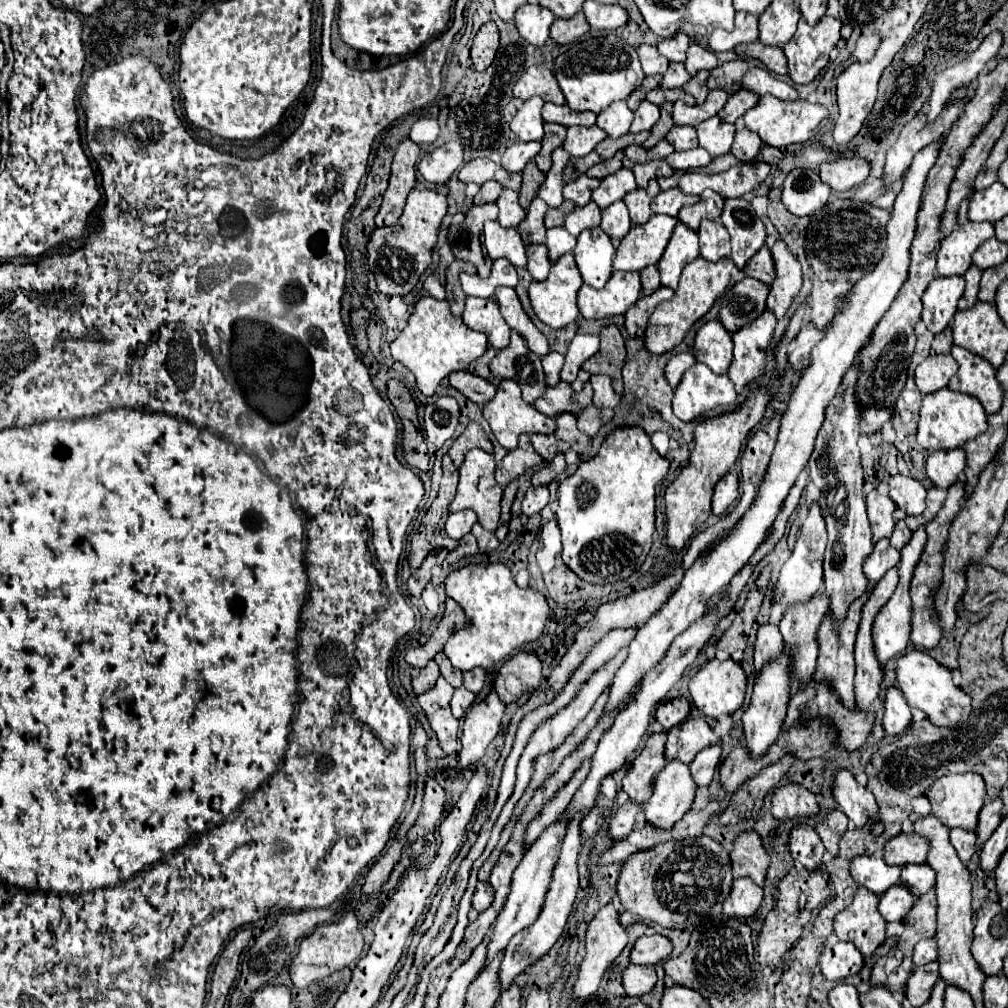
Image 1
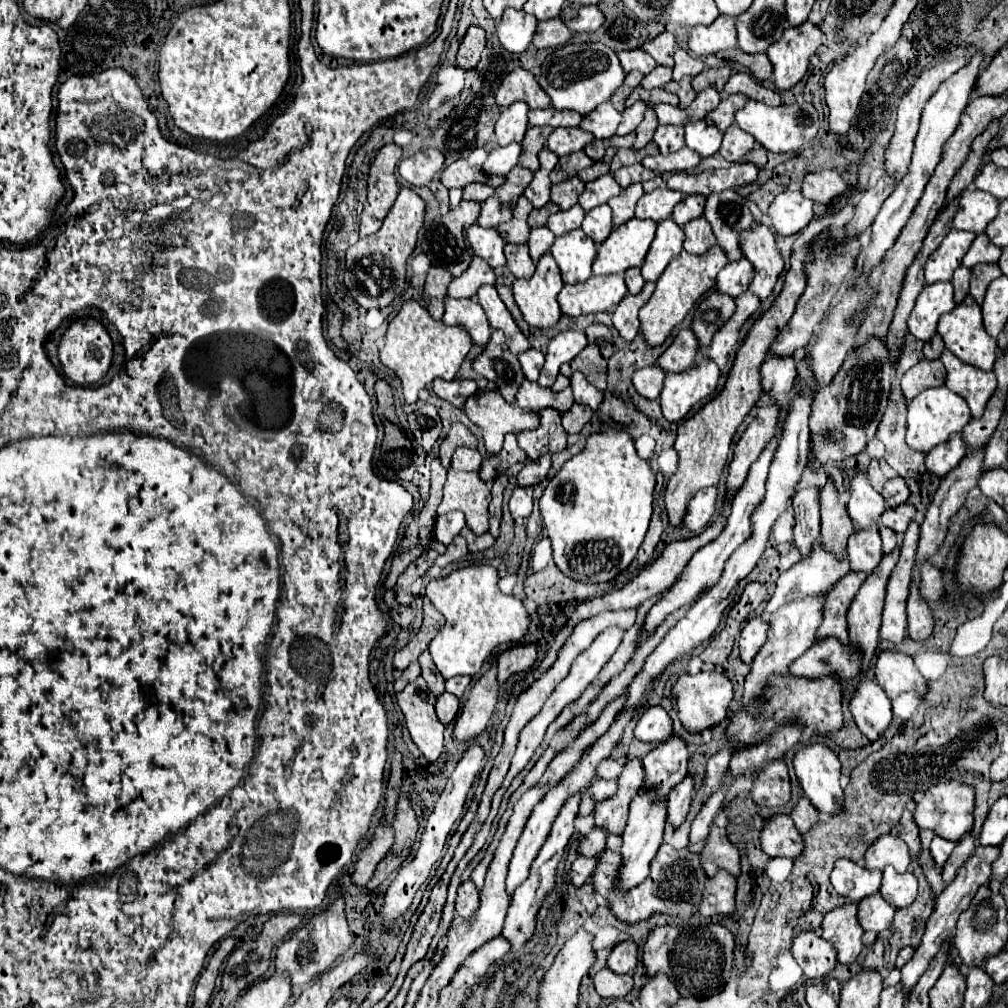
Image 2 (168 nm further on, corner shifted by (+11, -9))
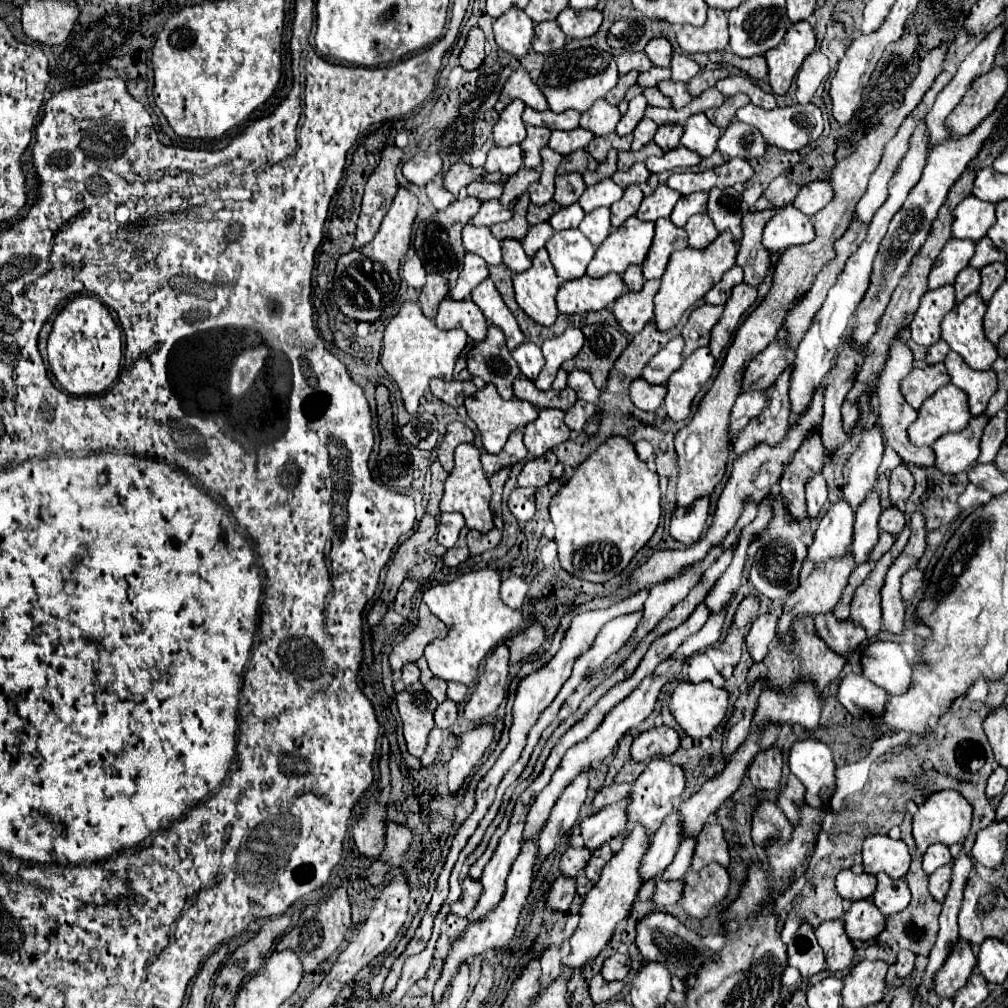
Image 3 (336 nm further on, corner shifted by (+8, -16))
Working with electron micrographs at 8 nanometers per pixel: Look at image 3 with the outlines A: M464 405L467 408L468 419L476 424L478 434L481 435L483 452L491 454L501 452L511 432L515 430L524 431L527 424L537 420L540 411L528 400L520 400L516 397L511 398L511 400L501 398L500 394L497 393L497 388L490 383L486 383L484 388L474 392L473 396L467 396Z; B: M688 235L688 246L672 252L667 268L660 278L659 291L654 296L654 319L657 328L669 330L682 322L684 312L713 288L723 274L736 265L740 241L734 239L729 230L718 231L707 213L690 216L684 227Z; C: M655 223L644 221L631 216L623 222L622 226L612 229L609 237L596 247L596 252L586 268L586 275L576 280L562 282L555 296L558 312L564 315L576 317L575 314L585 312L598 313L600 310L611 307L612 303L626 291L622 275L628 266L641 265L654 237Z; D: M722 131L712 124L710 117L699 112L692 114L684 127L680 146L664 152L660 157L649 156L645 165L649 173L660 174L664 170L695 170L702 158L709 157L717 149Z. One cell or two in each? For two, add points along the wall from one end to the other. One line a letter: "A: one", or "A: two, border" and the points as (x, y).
A: one
B: two, border (720, 231), (708, 244), (700, 249), (688, 245)
C: two, border (586, 275), (599, 277), (610, 271), (615, 271), (621, 275)
D: two, border (680, 145), (682, 144), (692, 149), (702, 157)

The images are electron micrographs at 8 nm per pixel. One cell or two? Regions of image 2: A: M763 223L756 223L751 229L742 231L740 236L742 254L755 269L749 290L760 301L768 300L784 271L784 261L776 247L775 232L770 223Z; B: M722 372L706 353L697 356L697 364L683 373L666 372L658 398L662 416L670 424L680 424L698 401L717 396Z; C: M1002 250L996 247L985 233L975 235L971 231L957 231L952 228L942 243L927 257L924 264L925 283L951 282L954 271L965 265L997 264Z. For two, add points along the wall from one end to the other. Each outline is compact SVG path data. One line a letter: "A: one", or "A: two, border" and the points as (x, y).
A: one
B: one
C: two, border (977, 235), (961, 258), (961, 264)

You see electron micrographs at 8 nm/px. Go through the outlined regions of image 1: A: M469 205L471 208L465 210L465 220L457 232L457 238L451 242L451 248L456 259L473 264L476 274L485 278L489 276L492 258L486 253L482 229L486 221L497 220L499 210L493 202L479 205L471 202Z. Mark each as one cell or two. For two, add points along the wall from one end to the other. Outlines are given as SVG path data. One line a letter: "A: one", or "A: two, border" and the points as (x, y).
A: one

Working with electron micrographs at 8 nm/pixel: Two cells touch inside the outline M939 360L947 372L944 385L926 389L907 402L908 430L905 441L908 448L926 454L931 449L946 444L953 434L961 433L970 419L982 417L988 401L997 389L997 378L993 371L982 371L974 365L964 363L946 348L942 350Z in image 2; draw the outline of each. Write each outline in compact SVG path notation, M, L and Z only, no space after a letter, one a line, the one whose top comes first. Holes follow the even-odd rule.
M942 350L939 360L944 364L947 375L944 386L963 397L970 408L973 419L982 417L988 401L997 389L997 378L993 371L982 371L960 361L954 353Z
M944 385L922 391L907 402L907 405L908 430L905 441L908 448L921 453L928 454L931 449L946 444L946 441L951 440L953 434L961 433L968 421L973 419L970 408L963 397L953 393Z

